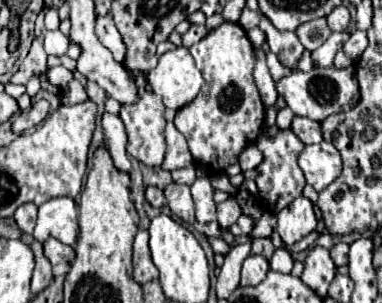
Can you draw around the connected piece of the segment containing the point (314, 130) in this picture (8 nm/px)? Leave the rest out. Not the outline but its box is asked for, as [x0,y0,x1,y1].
[292,116,322,144]

